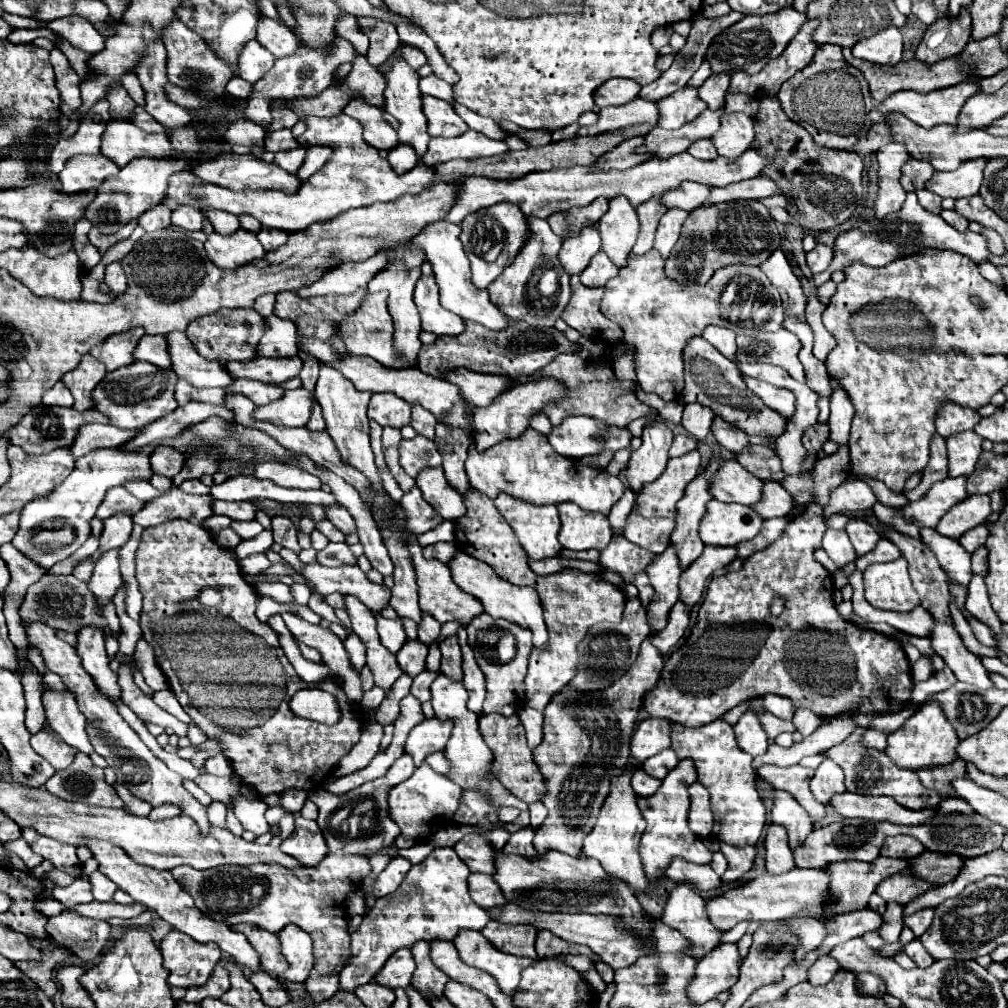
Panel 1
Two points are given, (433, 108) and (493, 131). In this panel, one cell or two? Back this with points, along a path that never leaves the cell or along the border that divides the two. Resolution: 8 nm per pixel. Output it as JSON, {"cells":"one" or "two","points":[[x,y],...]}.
{"cells":"two","points":[[453,104],[456,114],[458,114],[458,116],[460,116],[460,118],[462,118],[464,122],[466,122],[466,124],[469,126],[469,129]]}

